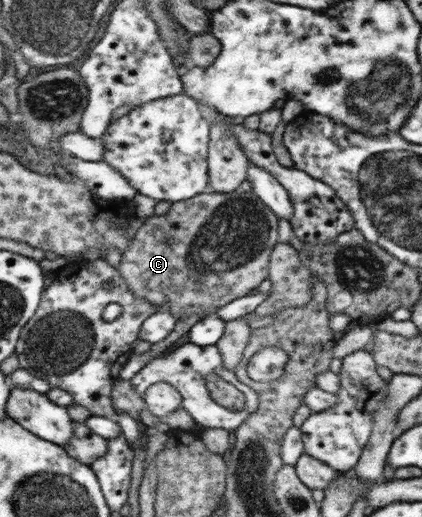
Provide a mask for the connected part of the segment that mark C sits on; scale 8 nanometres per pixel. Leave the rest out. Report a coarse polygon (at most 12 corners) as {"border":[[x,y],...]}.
{"border":[[207,192],[137,230],[121,275],[177,319],[269,278],[278,216]]}

